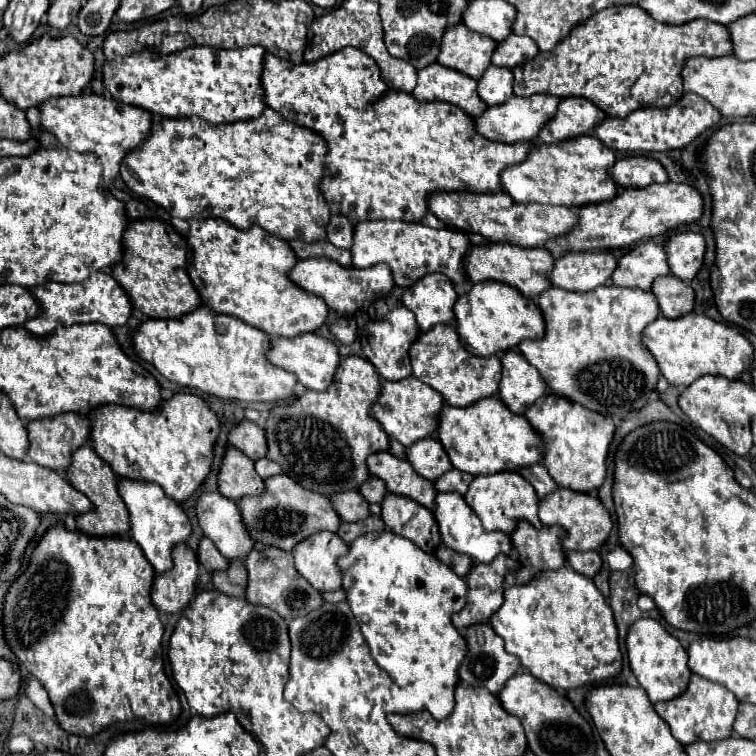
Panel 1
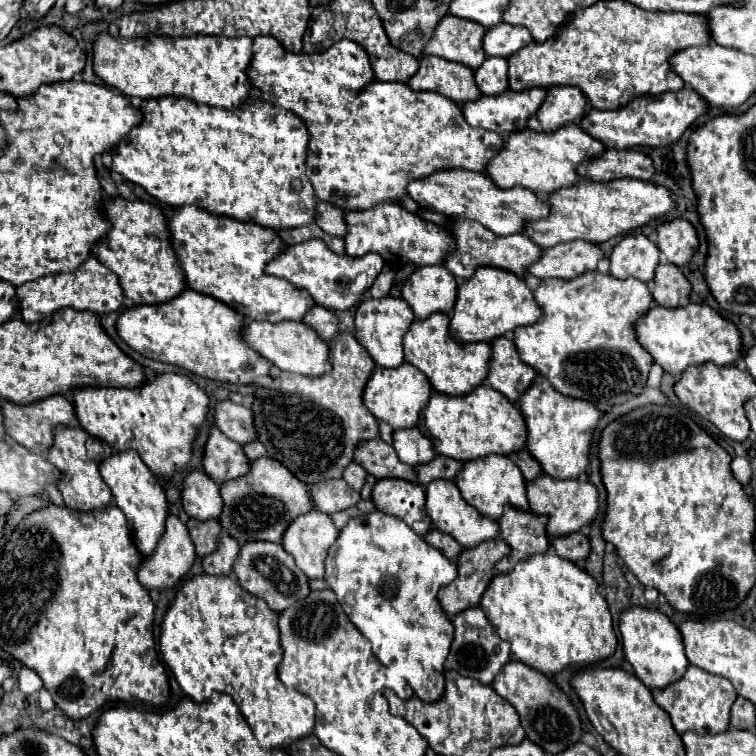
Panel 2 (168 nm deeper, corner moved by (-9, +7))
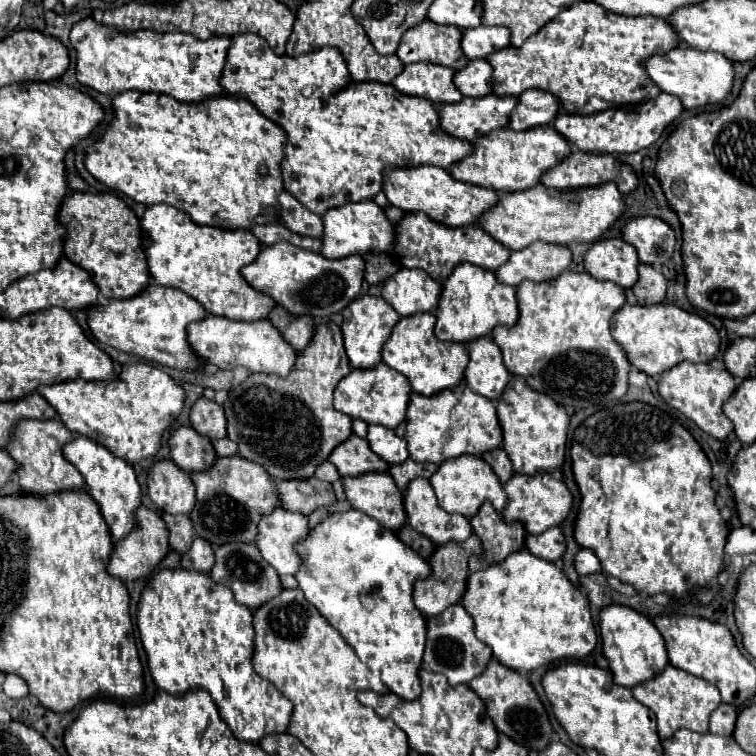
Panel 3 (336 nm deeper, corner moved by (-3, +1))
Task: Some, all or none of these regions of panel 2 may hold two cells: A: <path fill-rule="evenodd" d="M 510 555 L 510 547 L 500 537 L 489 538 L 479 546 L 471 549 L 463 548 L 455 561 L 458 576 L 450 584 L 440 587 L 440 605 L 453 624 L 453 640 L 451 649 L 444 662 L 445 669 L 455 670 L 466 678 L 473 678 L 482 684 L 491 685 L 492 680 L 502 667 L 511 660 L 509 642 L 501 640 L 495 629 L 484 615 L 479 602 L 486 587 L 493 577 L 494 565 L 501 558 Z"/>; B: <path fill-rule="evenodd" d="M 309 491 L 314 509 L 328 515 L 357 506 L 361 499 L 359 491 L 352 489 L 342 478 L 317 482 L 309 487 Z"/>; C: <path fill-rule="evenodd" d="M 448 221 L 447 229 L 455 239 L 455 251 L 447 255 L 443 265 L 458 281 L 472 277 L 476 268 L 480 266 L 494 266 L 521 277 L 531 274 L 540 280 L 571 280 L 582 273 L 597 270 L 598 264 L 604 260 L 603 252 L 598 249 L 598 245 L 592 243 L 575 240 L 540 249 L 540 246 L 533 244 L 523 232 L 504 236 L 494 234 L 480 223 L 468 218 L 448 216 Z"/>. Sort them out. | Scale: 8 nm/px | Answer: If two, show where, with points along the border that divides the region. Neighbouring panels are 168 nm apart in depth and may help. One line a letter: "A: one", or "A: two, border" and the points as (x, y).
A: two, border (478, 607), (468, 606), (450, 618)
B: one
C: two, border (541, 249), (540, 254), (526, 269), (527, 273)

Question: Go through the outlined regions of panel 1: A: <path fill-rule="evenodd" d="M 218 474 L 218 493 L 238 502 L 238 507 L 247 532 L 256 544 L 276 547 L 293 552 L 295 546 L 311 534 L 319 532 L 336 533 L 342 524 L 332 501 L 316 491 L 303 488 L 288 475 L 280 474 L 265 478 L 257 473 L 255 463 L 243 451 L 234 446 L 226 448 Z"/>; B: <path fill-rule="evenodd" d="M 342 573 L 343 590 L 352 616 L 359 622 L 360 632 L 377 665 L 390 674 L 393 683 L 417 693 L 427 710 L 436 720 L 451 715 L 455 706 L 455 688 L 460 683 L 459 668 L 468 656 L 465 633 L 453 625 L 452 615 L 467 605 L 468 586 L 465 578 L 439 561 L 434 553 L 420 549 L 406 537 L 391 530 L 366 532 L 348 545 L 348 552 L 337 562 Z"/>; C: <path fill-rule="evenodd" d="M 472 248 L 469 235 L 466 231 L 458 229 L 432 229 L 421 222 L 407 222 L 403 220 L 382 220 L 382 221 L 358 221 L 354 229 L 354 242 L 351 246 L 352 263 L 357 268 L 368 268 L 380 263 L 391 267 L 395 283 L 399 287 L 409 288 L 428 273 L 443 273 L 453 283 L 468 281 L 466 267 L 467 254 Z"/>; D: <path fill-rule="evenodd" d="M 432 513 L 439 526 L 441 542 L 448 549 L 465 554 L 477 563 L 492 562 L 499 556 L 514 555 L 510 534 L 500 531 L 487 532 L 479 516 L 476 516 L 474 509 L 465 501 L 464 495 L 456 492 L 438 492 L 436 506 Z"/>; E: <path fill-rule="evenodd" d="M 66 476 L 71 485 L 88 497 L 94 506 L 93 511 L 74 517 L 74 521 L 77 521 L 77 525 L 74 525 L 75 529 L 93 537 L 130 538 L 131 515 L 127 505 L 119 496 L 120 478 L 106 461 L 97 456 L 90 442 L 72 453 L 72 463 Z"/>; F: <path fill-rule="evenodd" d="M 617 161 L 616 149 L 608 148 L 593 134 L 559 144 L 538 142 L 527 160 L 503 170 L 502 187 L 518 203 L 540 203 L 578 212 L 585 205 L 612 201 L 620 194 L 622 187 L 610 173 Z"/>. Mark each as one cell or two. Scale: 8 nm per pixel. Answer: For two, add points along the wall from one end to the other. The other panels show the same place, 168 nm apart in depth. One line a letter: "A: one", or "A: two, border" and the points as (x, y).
A: two, border (264, 480), (264, 489), (261, 493), (246, 495), (238, 502)
B: one
C: one
D: one
E: one
F: one

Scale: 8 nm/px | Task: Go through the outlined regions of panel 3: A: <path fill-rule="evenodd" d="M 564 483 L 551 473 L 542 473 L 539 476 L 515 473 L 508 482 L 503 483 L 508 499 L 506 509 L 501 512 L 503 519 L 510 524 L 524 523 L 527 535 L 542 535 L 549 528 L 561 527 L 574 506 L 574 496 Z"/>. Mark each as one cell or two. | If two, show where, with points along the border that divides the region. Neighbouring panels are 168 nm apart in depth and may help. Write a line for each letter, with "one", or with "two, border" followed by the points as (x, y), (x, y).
A: one

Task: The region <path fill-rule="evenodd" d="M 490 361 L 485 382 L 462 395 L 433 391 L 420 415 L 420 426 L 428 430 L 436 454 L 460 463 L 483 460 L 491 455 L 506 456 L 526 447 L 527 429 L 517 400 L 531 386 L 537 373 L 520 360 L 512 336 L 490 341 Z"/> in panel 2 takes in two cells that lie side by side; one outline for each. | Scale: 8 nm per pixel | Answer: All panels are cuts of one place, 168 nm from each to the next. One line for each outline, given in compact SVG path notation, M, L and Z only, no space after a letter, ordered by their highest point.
M505 335L490 341L490 361L485 382L504 394L512 403L531 386L537 373L520 360L512 336Z
M486 382L468 394L457 396L433 391L421 410L420 426L428 430L437 455L460 463L483 460L491 455L506 456L526 447L527 429L517 403L510 402Z

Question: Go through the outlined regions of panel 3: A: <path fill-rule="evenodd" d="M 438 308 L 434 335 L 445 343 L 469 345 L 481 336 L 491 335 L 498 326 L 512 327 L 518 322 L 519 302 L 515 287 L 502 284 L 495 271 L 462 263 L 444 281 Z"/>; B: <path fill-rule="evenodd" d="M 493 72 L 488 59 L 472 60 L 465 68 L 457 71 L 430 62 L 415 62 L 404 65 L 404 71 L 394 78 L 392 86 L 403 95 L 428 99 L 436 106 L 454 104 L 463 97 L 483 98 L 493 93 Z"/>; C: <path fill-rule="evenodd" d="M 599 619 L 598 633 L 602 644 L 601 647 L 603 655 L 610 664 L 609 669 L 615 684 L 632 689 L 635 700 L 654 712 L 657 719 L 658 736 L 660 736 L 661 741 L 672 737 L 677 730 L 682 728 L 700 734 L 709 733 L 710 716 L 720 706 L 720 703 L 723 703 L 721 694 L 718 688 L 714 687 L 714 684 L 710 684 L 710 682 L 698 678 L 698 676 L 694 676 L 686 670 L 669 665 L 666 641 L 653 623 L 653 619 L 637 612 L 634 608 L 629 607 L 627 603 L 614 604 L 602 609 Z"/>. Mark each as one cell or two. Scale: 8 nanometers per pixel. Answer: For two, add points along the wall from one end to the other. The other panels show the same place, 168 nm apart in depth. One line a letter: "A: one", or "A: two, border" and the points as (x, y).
A: one
B: two, border (455, 71), (452, 78), (453, 84), (463, 96)
C: two, border (668, 664), (660, 674), (630, 688)

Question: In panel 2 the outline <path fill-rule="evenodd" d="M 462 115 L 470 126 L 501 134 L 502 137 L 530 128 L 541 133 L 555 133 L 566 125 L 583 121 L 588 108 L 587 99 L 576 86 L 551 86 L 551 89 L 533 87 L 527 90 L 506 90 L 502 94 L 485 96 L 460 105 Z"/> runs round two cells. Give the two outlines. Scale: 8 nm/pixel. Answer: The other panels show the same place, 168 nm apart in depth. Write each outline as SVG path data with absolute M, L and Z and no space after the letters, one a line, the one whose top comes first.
M551 86L551 89L545 89L540 109L528 118L527 128L541 133L555 133L563 126L583 121L587 108L587 99L576 86Z
M533 87L527 90L506 90L502 94L494 96L485 96L481 94L481 98L471 102L464 102L460 105L462 115L470 126L483 128L501 134L502 137L519 132L527 128L528 118L531 118L535 112L540 109L540 105L544 102L545 88Z

